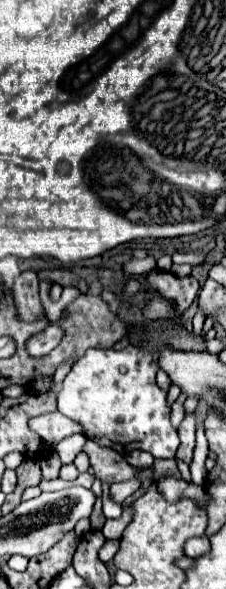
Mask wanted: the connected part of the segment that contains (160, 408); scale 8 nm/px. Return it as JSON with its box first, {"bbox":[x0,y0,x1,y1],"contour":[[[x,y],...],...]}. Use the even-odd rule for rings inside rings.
{"bbox":[58,345,180,458],"contour":[[[128,345],[126,349],[88,349],[66,375],[58,391],[58,411],[82,425],[82,433],[126,456],[135,450],[150,452],[154,458],[174,458],[180,445],[178,431],[170,423],[166,391],[156,383],[158,353]]]}

